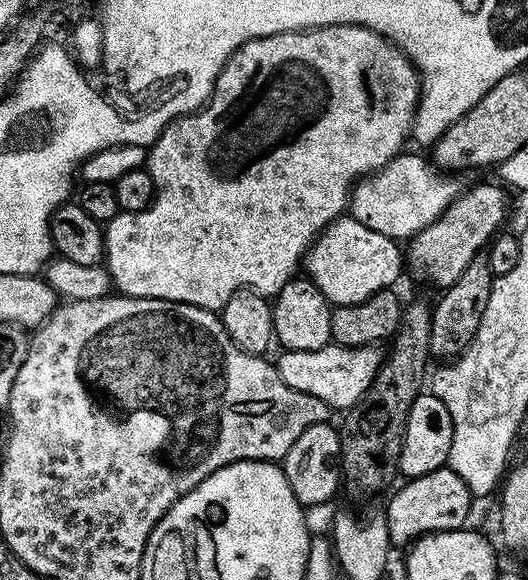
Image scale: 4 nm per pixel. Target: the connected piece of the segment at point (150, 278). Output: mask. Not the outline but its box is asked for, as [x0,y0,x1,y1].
[104,25,420,311]

